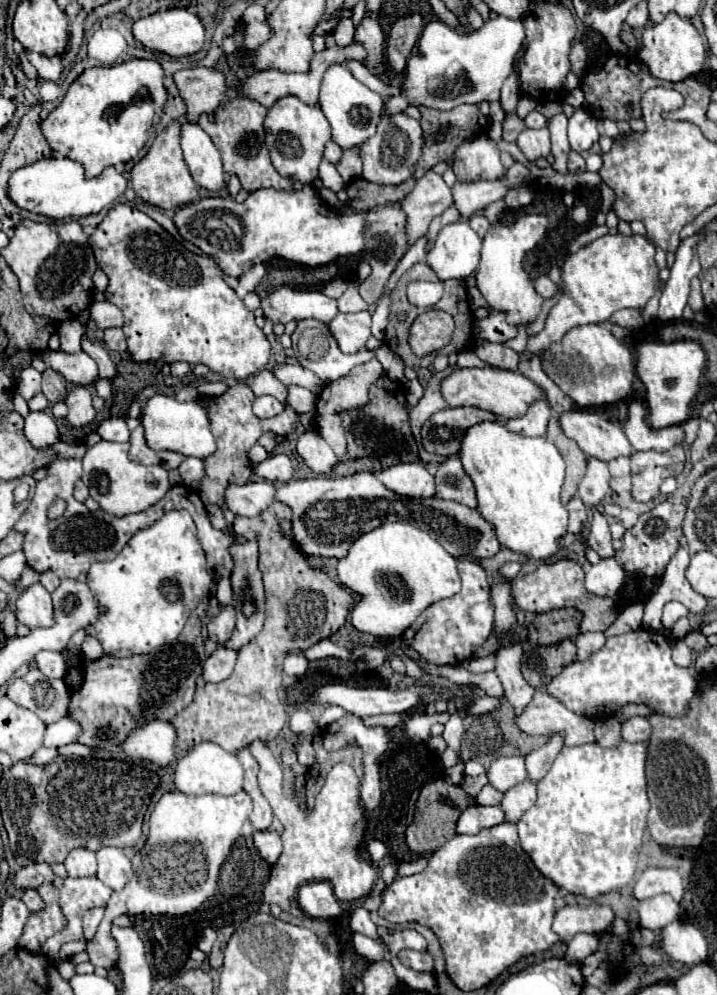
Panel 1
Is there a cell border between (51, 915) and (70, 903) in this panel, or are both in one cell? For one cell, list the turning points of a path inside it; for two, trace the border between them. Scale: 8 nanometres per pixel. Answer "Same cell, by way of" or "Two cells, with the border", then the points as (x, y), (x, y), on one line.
Two cells, with the border (45, 942), (55, 933), (64, 931), (68, 925), (67, 918), (63, 915), (59, 905), (59, 890)

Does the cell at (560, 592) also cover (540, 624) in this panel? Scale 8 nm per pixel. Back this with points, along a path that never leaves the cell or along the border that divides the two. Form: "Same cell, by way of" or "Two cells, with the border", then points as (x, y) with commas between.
Two cells, with the border (530, 616), (532, 614), (537, 613), (546, 613), (552, 611), (553, 609), (578, 609), (582, 613), (582, 624), (581, 628), (579, 629), (580, 633)

